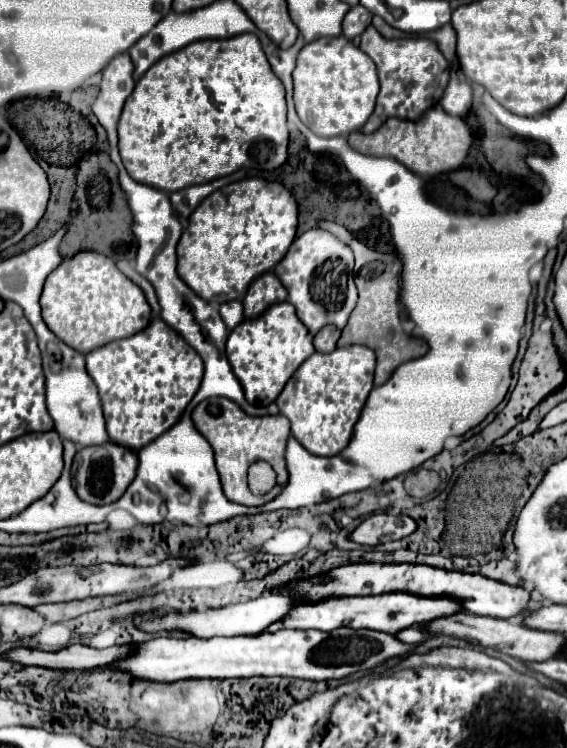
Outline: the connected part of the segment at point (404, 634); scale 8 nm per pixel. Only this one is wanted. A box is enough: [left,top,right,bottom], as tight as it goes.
[396,628,430,644]

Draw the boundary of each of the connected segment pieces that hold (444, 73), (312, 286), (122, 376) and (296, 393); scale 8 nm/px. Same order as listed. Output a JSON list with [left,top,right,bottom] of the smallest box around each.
[[360,24,450,134],[274,224,358,334],[86,318,204,450],[276,344,376,456]]

